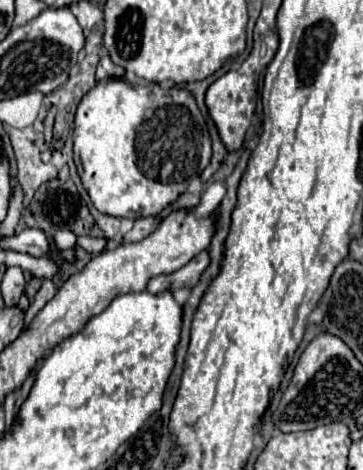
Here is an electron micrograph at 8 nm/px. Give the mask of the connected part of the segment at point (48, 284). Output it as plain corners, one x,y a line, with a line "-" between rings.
43,280
43,284
41,284
41,288
39,288
39,292
37,292
37,296
35,296
35,300
31,302
31,306
29,306
29,310
27,310
27,314
25,314
25,326
29,328
31,326
31,322
33,322
33,318
37,316
37,312
55,296
55,284
51,282
51,280

